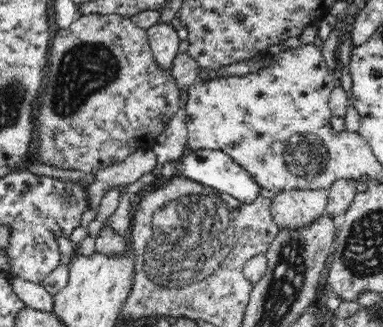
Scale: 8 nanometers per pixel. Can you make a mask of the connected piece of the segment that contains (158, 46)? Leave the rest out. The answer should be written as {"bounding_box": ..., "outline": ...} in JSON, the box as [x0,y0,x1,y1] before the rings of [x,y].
{"bounding_box":[147,23,179,71],"outline":[[[169,23],[154,24],[147,29],[151,52],[161,70],[170,71],[174,58],[179,54],[179,37],[176,29]]]}

